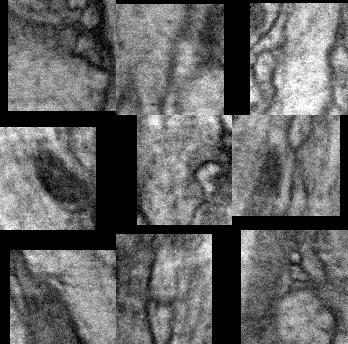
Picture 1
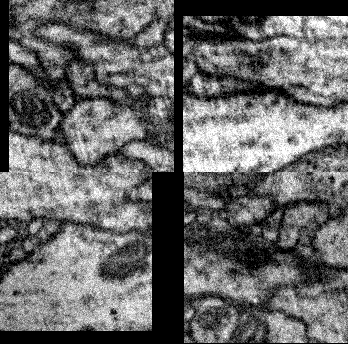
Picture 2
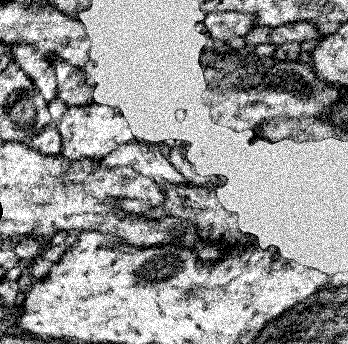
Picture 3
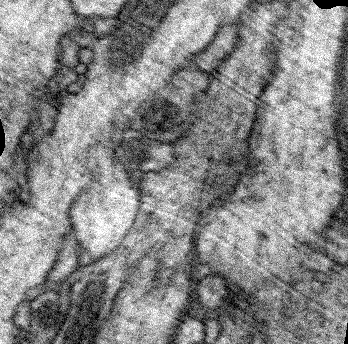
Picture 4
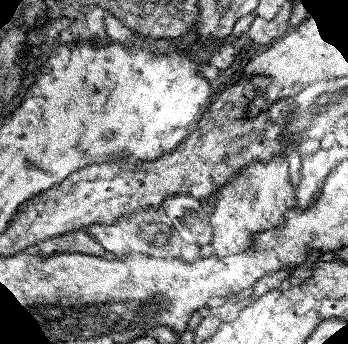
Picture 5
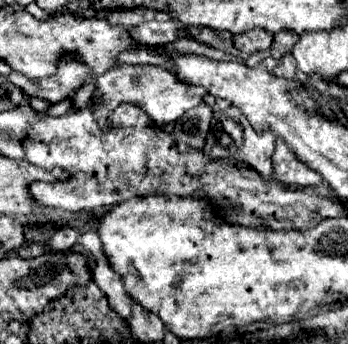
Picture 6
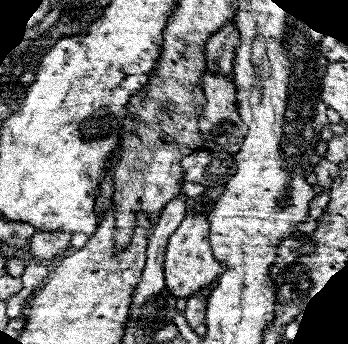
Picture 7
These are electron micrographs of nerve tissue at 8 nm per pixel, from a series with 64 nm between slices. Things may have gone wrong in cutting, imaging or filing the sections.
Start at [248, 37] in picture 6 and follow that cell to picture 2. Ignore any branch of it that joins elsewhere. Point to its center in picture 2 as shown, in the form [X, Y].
[307, 216]

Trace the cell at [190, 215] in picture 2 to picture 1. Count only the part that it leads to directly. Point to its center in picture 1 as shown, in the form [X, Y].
[300, 127]

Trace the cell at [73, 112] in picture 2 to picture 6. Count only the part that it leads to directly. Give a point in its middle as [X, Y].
[163, 99]

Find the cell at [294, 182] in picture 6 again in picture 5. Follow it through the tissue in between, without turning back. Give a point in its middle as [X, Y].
[80, 242]

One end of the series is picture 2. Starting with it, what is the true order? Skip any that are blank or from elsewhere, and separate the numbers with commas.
2, 3, 1, 7, 4, 5, 6

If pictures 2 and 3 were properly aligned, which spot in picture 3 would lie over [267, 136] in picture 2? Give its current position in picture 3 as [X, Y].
[258, 299]

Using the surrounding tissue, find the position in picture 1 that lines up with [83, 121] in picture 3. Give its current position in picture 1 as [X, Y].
[214, 84]

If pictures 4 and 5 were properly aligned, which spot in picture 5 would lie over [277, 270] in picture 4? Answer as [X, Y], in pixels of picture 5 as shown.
[148, 36]

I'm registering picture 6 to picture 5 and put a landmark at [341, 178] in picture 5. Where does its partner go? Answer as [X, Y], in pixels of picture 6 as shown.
[45, 70]

